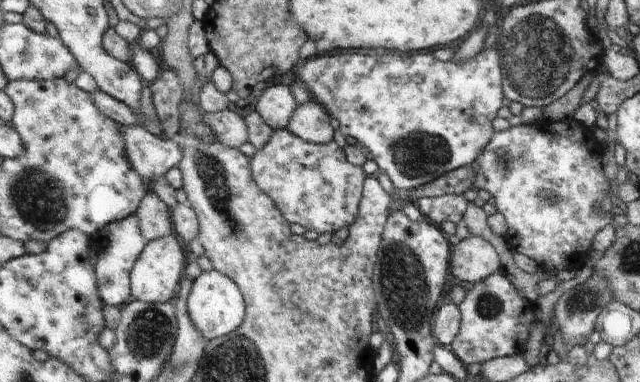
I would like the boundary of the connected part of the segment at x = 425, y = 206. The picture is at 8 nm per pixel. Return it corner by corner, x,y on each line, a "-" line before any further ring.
446,194
438,197
418,199
414,204
421,211
424,219
430,219
439,226
444,221
452,221
454,225
462,221
464,209
468,209
462,194

